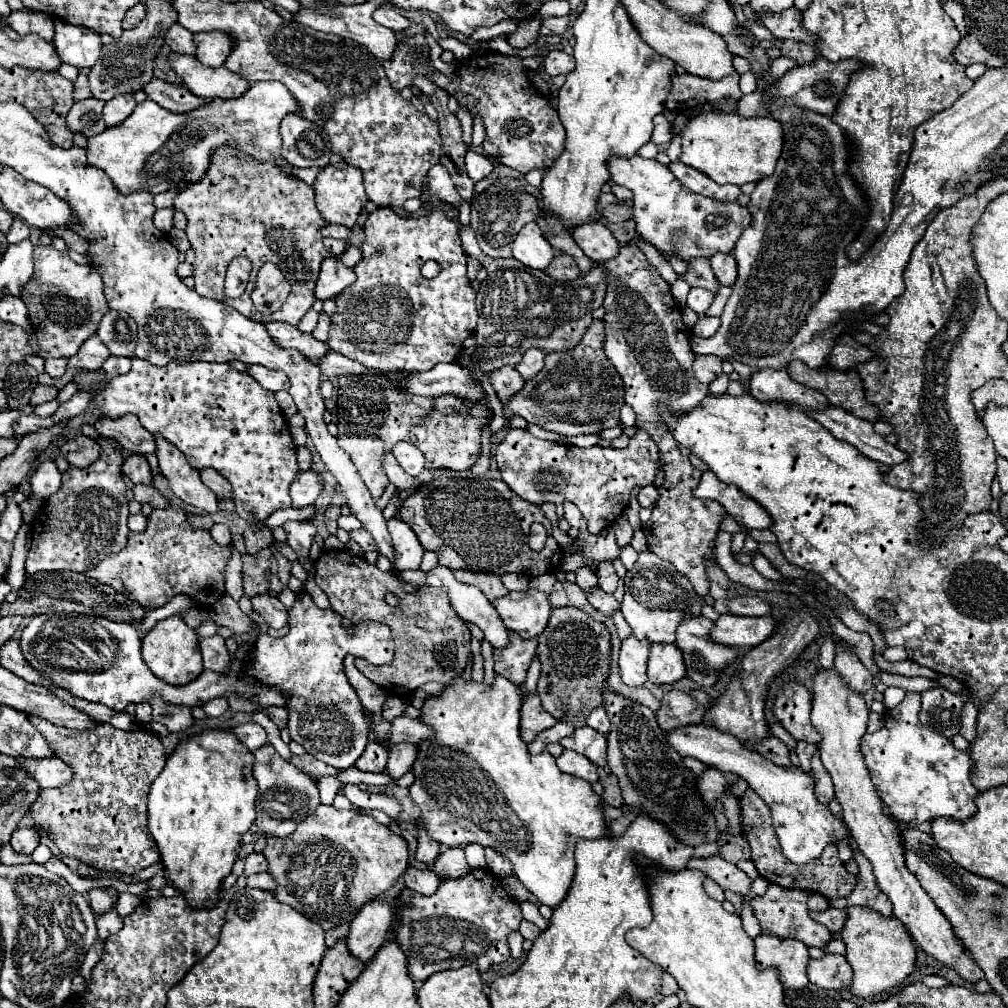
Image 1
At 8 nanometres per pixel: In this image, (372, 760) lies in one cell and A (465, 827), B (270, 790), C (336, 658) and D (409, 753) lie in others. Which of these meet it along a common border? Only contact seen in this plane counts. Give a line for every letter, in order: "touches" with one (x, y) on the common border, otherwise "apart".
A: apart
B: apart
C: touches (362, 753)
D: touches (387, 757)

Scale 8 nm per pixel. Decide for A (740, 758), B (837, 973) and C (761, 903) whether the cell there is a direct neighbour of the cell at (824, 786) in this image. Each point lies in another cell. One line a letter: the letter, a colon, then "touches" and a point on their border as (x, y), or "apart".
A: touches (814, 790)
B: apart
C: apart

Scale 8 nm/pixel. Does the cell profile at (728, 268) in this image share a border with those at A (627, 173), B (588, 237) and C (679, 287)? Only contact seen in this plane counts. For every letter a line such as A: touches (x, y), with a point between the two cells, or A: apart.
A: touches (720, 251)
B: apart
C: apart

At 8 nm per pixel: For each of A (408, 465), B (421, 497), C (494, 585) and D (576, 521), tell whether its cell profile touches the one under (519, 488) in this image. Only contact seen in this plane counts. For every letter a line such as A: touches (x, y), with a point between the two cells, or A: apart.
A: apart
B: touches (518, 495)
C: apart
D: touches (579, 510)

